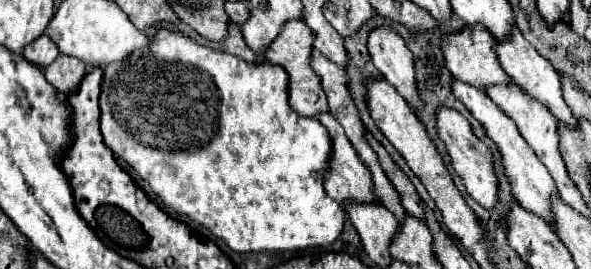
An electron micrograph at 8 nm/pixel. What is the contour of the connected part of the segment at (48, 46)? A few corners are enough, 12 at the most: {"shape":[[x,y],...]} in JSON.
{"shape":[[40,35],[22,49],[22,57],[46,67],[58,57],[58,47]]}

